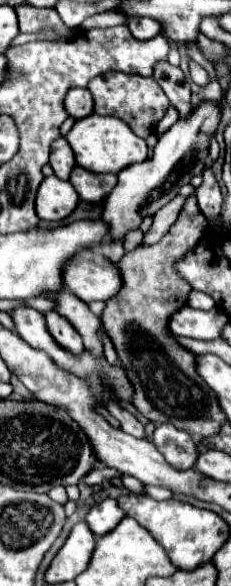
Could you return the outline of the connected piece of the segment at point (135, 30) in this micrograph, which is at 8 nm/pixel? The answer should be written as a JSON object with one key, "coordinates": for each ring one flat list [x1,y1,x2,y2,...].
{"coordinates":[[141,17,141,19,131,19,129,23,129,31,133,37,145,41,145,39,153,39,155,35,159,35,161,25,155,19,149,17]]}

